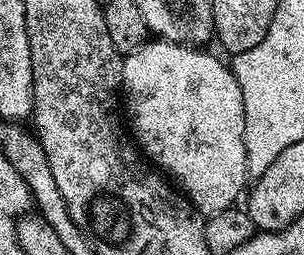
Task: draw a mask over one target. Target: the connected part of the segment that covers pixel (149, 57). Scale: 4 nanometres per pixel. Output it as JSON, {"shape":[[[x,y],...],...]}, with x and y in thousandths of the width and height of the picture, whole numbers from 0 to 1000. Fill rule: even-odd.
{"shape":[[[533,153],[474,161],[457,192],[401,227],[398,380],[411,400],[414,455],[418,443],[431,455],[428,518],[438,537],[444,518],[441,549],[477,616],[484,596],[480,627],[586,729],[599,769],[625,792],[645,835],[688,855],[763,816],[783,792],[773,784],[783,780],[786,753],[789,773],[803,753],[819,698],[799,541],[806,459],[793,349],[780,341],[770,294],[737,243],[730,255],[701,212],[668,204],[681,200]]]}

